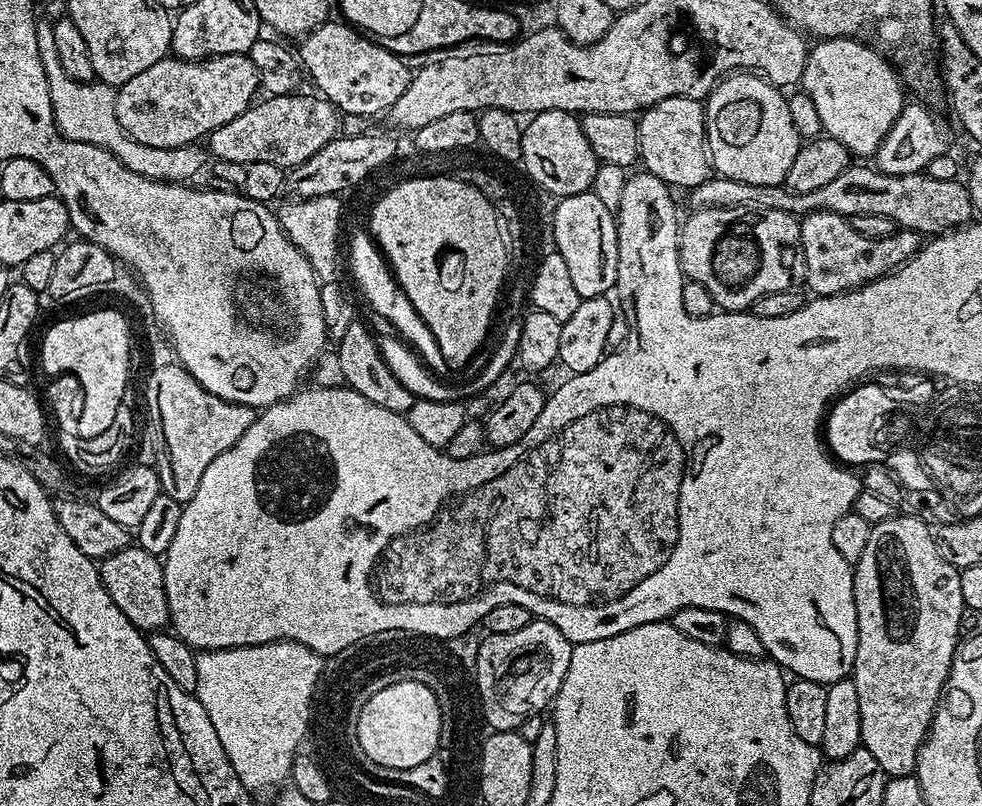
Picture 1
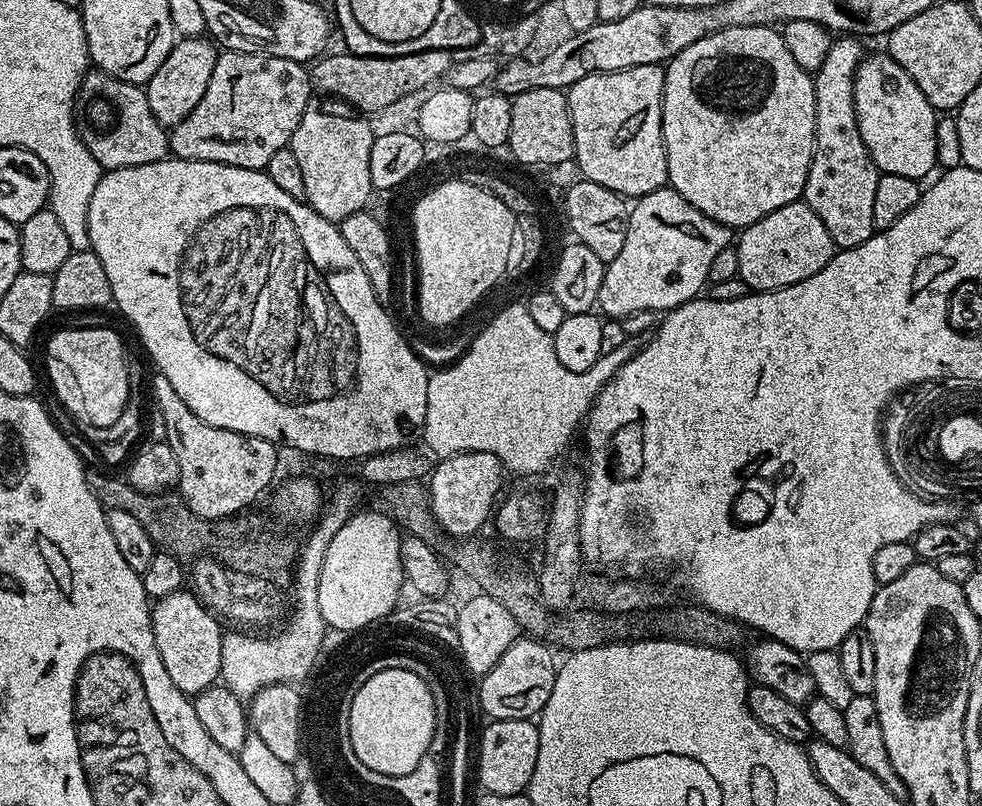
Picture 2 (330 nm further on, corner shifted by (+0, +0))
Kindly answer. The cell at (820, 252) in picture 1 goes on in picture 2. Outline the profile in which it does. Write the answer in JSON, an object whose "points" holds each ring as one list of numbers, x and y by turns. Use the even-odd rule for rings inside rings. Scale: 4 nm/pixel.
{"points":[[836,38,830,46,830,54,826,54,826,62,814,74,814,130,816,145,812,155,810,174,806,178,804,195,805,204,822,218,822,226,830,230,830,238,834,238,837,249,857,248,877,231,874,226,874,194,878,191,878,178,881,171,870,158,870,150,866,150,866,142,862,142,862,134,858,130,858,118,854,106,854,78,861,60,866,55,861,41,856,38]]}

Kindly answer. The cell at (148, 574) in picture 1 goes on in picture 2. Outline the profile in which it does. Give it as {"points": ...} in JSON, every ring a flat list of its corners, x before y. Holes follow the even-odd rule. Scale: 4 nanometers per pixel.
{"points":[[188,590,166,594,162,599,151,605,150,611,154,642,158,646,158,654,162,658,162,662,166,666,166,674,170,674,174,686,178,686,178,690,182,690,189,698,194,698,199,692,209,688,211,684,217,683,220,680,224,636,222,631,220,632,221,621,209,609,205,608,204,603,200,601,200,597]]}

